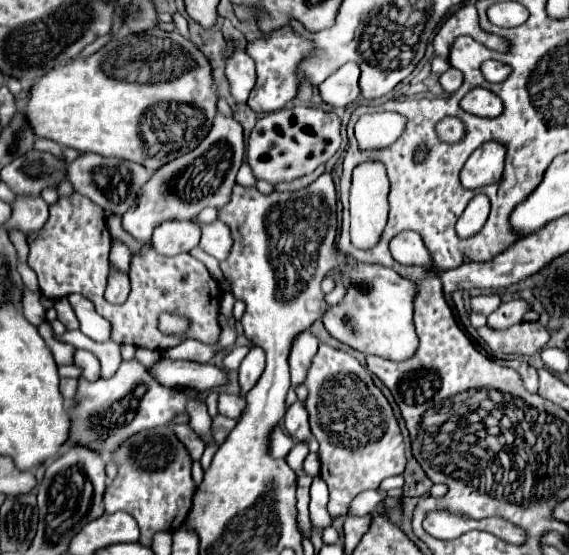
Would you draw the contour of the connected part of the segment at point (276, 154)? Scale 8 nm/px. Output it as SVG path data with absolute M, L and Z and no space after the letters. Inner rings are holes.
M289 107L267 113L253 127L247 141L247 163L255 179L271 185L291 183L299 177L313 173L319 165L327 163L341 145L341 119L333 111L315 107Z

